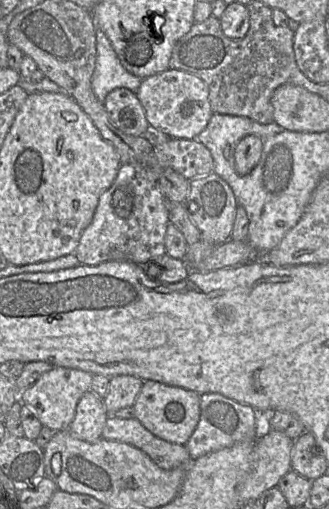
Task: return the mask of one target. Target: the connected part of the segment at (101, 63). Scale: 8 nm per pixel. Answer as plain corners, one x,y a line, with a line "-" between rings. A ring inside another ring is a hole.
96,26
96,62
91,85
96,98
104,103
106,96
117,88
126,88
136,94
142,79
129,73
120,63
110,41
104,32

